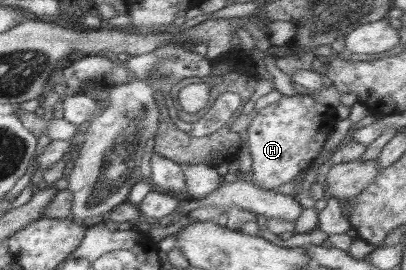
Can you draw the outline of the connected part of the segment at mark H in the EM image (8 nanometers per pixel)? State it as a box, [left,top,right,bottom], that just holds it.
[247,92,326,190]

